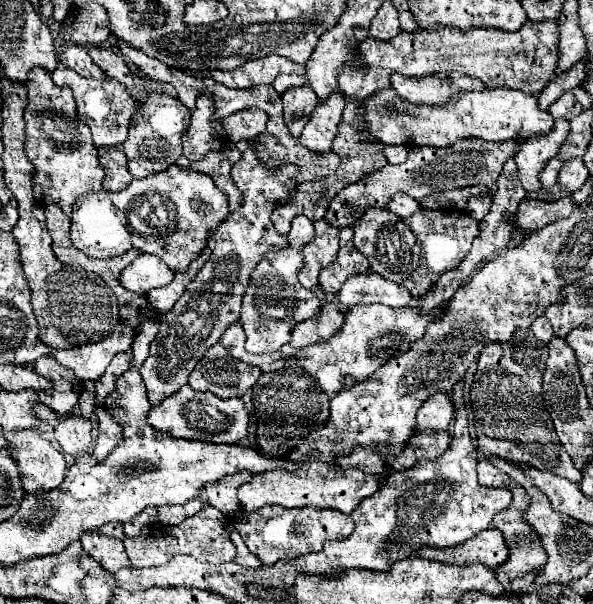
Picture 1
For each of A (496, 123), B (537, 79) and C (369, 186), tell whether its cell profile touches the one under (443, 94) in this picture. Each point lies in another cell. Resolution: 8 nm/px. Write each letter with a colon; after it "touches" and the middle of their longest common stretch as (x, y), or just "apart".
A: touches (432, 104)
B: touches (433, 73)
C: apart

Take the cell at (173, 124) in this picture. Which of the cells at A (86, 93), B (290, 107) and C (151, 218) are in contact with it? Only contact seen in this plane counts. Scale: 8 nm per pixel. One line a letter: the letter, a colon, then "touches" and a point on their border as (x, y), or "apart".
A: touches (129, 123)
B: apart
C: touches (155, 173)

